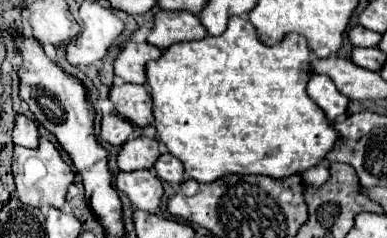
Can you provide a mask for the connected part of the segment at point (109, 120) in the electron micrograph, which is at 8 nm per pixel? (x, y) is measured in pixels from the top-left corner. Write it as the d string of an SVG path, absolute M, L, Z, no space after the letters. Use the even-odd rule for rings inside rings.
M103 115L101 119L101 139L109 141L115 147L121 147L121 143L127 143L133 135L131 121L119 117L119 115Z

